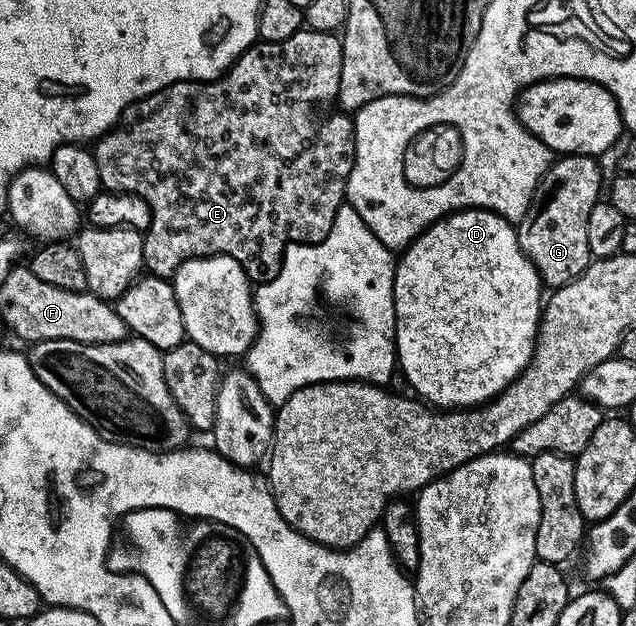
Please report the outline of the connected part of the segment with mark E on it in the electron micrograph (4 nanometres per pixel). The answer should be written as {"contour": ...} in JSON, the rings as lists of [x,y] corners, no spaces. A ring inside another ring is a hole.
{"contour":[[[303,28],[295,36],[287,36],[282,42],[262,42],[249,46],[237,57],[233,65],[219,78],[211,82],[172,82],[167,88],[146,98],[138,98],[121,114],[121,121],[113,129],[102,134],[92,143],[95,164],[99,168],[99,180],[106,191],[114,194],[138,194],[153,213],[148,230],[144,231],[145,270],[154,278],[172,279],[173,273],[192,258],[206,258],[212,254],[226,254],[245,269],[245,275],[254,283],[269,282],[277,275],[287,249],[295,242],[321,242],[331,232],[336,213],[346,201],[345,189],[355,160],[355,132],[353,118],[348,113],[336,112],[326,118],[317,115],[317,106],[332,103],[339,92],[339,76],[343,72],[343,48],[336,33],[328,34]]]}

